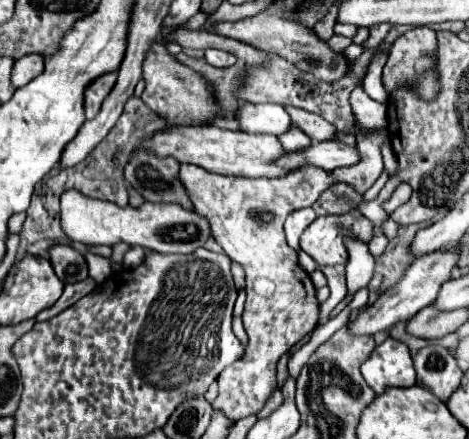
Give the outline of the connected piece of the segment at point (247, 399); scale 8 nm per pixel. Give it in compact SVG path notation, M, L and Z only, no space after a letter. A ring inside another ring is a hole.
M355 124L355 138L361 160L353 166L337 168L331 174L321 168L301 168L281 178L239 178L211 174L199 166L181 166L181 182L185 184L195 210L207 218L213 238L223 246L227 256L245 268L247 302L243 326L249 342L243 358L219 374L219 396L213 402L213 408L223 410L233 420L257 414L265 406L277 386L277 360L309 334L319 318L315 286L301 270L297 252L289 248L285 240L285 218L293 210L311 206L333 182L347 182L363 194L383 172L381 146L387 140L387 130L363 132L359 124Z

